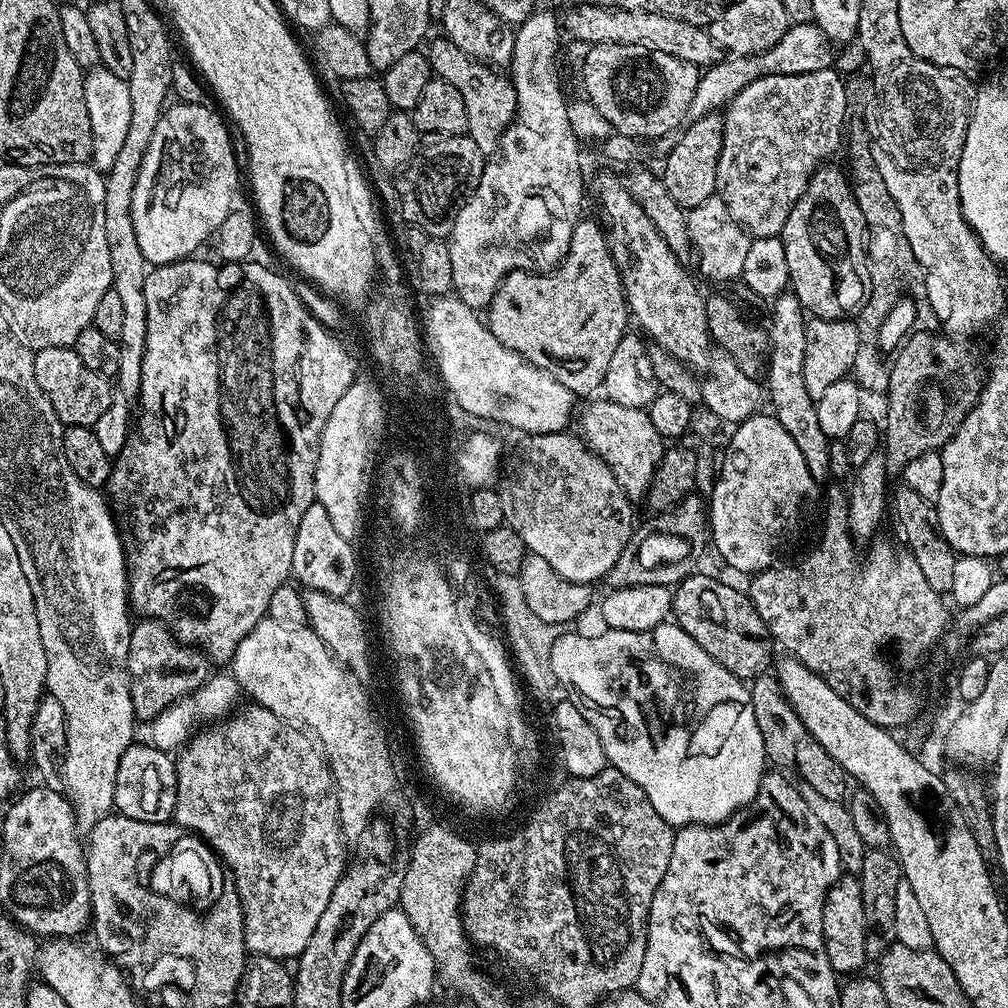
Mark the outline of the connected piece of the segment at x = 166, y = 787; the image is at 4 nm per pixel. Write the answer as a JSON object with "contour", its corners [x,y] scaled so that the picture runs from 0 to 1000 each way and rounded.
{"contour":[[[132,736],[121,748],[117,756],[117,768],[115,769],[115,792],[113,802],[118,809],[128,810],[137,815],[163,819],[166,813],[172,813],[175,805],[175,759],[172,751],[160,742],[152,742],[150,737]]]}

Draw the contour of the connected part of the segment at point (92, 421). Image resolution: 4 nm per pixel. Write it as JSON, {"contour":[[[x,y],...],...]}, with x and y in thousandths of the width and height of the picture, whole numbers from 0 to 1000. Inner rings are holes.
{"contour":[[[74,344],[38,345],[35,346],[32,358],[34,359],[34,375],[46,391],[61,421],[91,425],[97,419],[97,415],[105,411],[105,403],[109,403],[111,398],[112,382],[107,382],[110,381],[108,374],[93,371],[93,367],[85,367],[85,363],[81,363],[81,355],[77,355]]]}

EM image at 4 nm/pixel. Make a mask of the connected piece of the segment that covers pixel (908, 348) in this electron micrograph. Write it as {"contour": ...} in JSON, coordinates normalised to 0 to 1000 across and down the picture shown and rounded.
{"contour":[[[906,328],[893,341],[888,350],[889,358],[883,361],[881,397],[881,422],[875,427],[875,447],[881,457],[881,467],[885,470],[896,469],[897,464],[911,451],[936,445],[938,440],[954,423],[958,411],[967,403],[978,376],[977,362],[972,362],[972,353],[960,341],[932,333],[929,329]]]}

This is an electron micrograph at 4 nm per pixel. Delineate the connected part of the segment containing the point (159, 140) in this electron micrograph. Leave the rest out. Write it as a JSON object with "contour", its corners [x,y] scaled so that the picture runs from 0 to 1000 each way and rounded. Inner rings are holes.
{"contour":[[[178,101],[164,106],[157,129],[149,137],[149,149],[145,149],[135,182],[134,201],[138,204],[131,208],[137,245],[148,263],[188,257],[193,246],[213,235],[232,205],[230,197],[238,183],[238,167],[234,164],[230,135],[223,116],[206,106],[205,102]]]}

